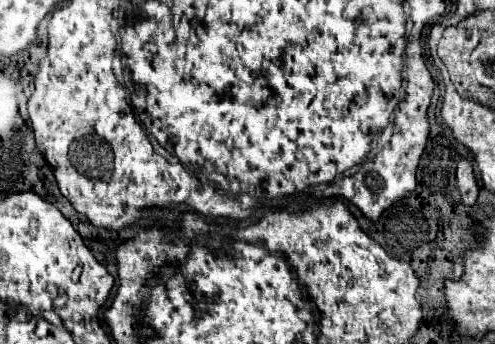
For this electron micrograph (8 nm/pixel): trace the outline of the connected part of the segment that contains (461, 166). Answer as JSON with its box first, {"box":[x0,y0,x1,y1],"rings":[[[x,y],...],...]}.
{"box":[457,158,479,206],"rings":[[[461,158],[457,164],[457,190],[461,192],[463,204],[467,204],[467,206],[475,204],[479,188],[477,188],[477,180],[475,180],[471,162],[465,158]]]}

